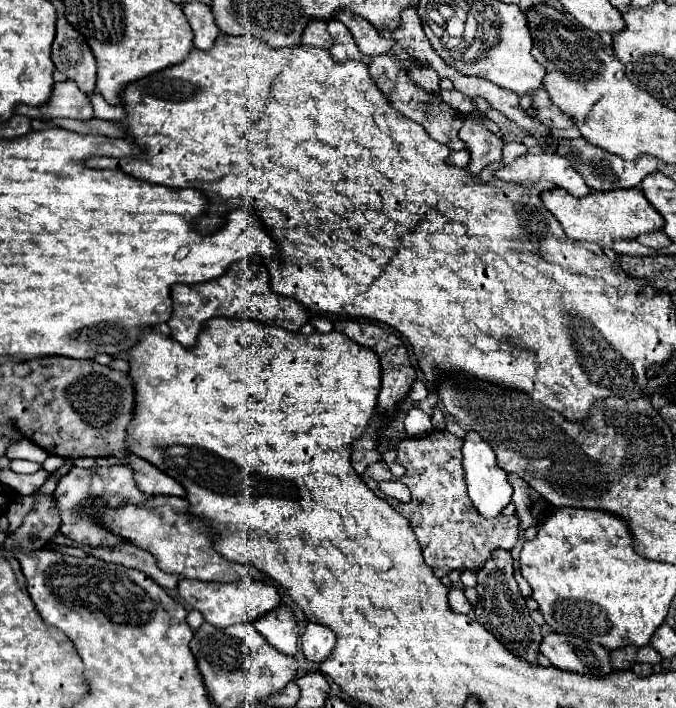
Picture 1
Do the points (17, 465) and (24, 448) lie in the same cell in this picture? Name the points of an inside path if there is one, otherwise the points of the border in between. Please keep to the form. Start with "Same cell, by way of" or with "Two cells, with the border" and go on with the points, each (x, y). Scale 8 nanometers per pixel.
Two cells, with the border (11, 461), (12, 459), (23, 459), (23, 461), (33, 461), (33, 463), (39, 463), (39, 465), (42, 465)

